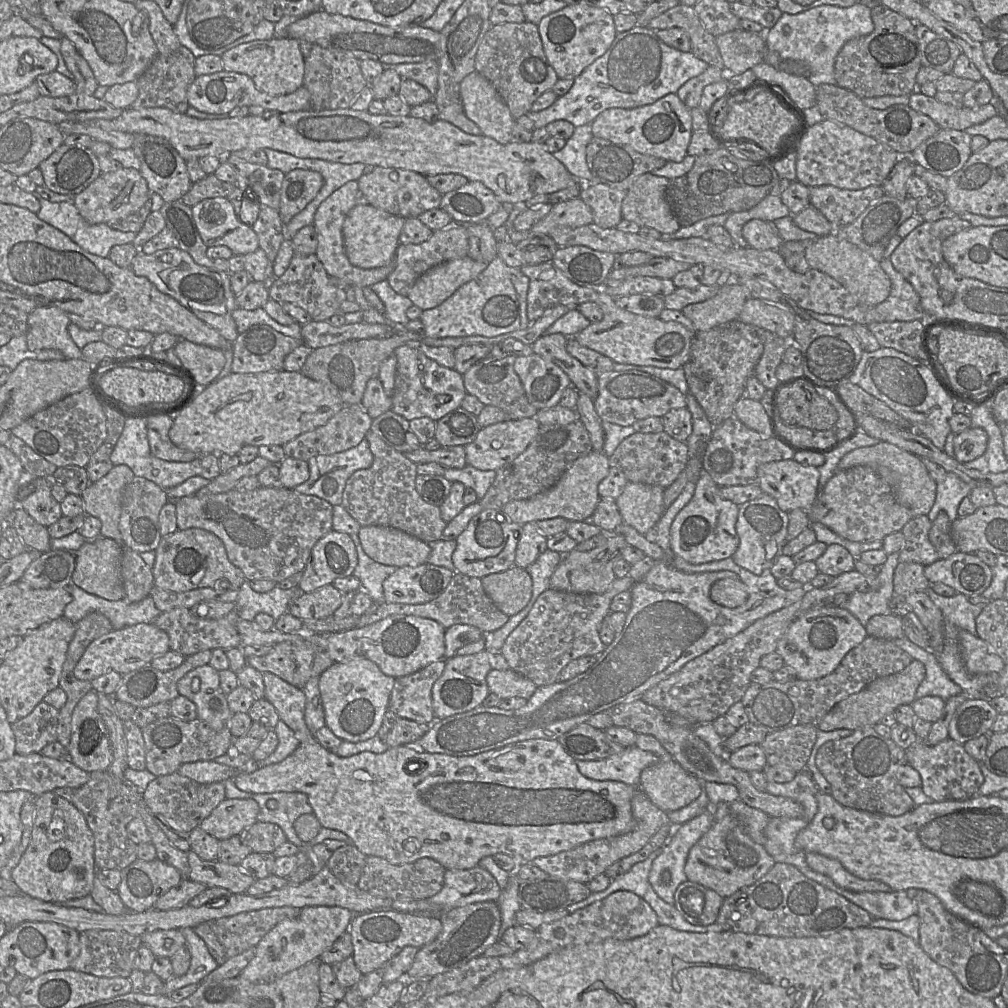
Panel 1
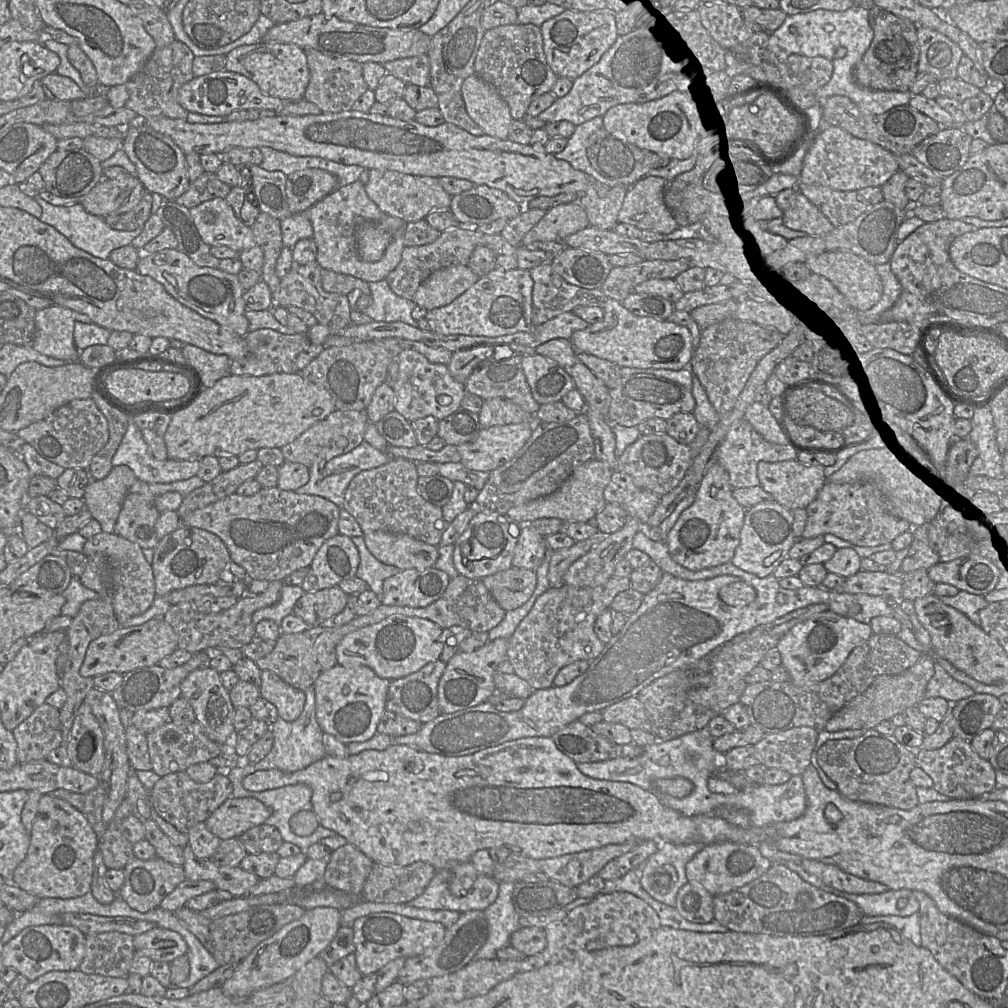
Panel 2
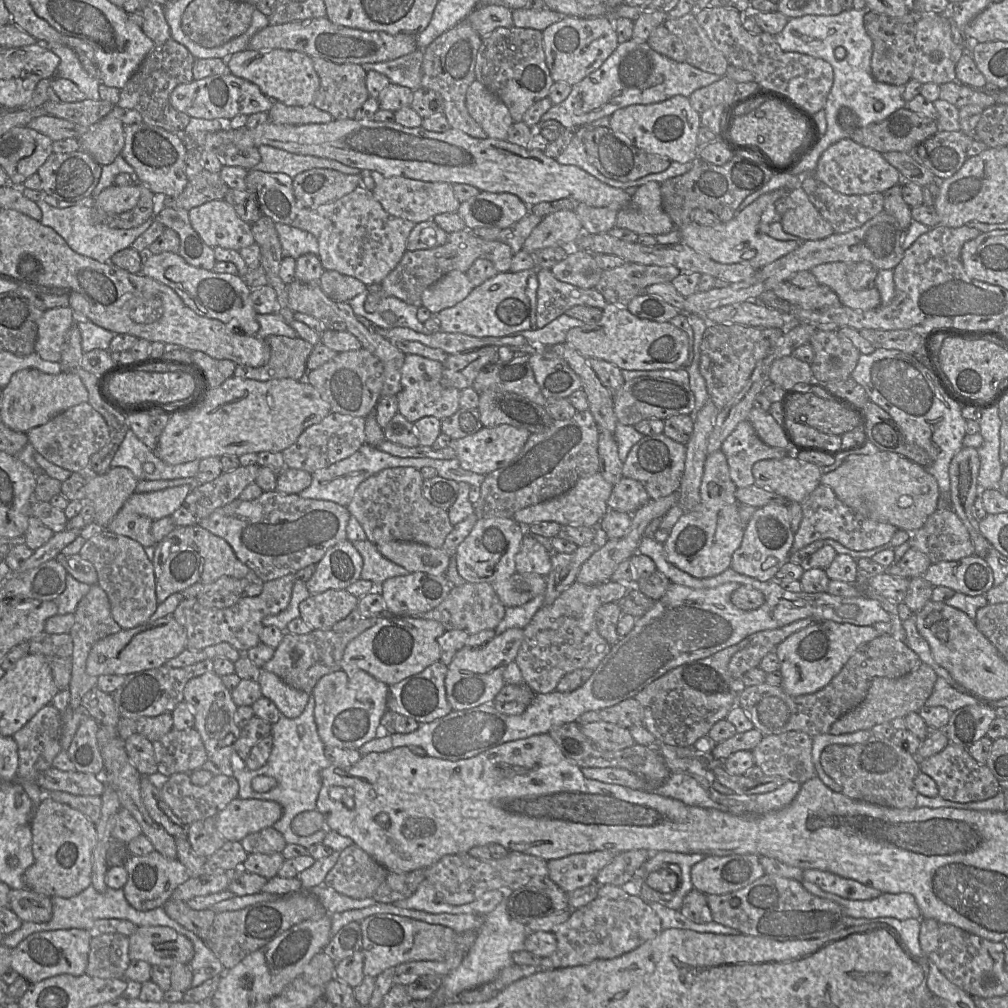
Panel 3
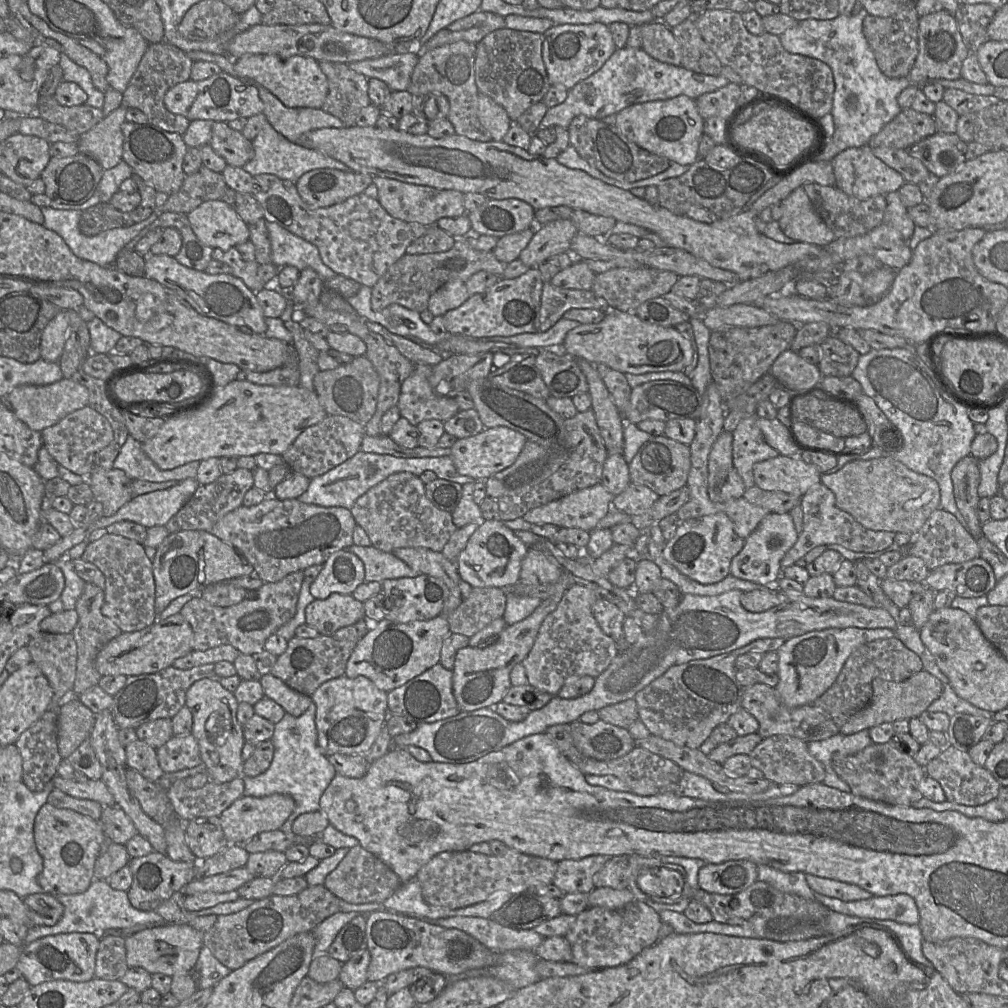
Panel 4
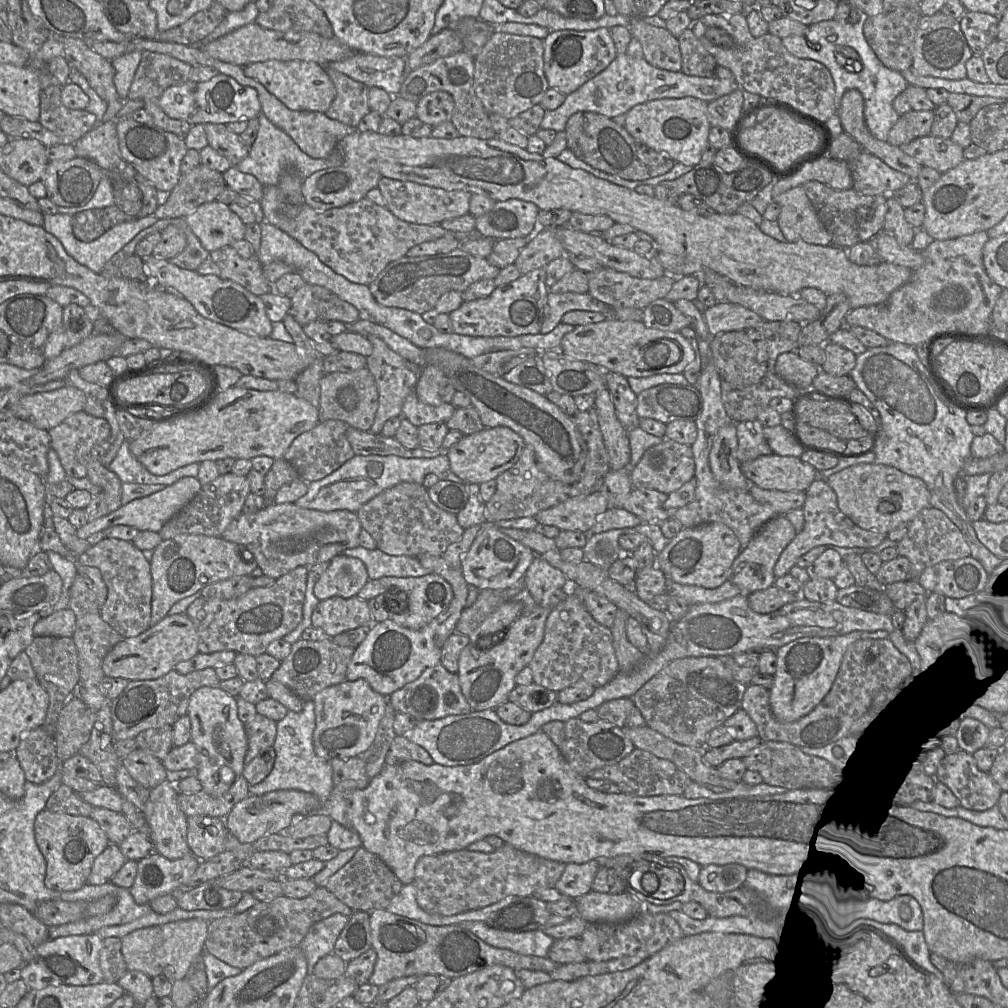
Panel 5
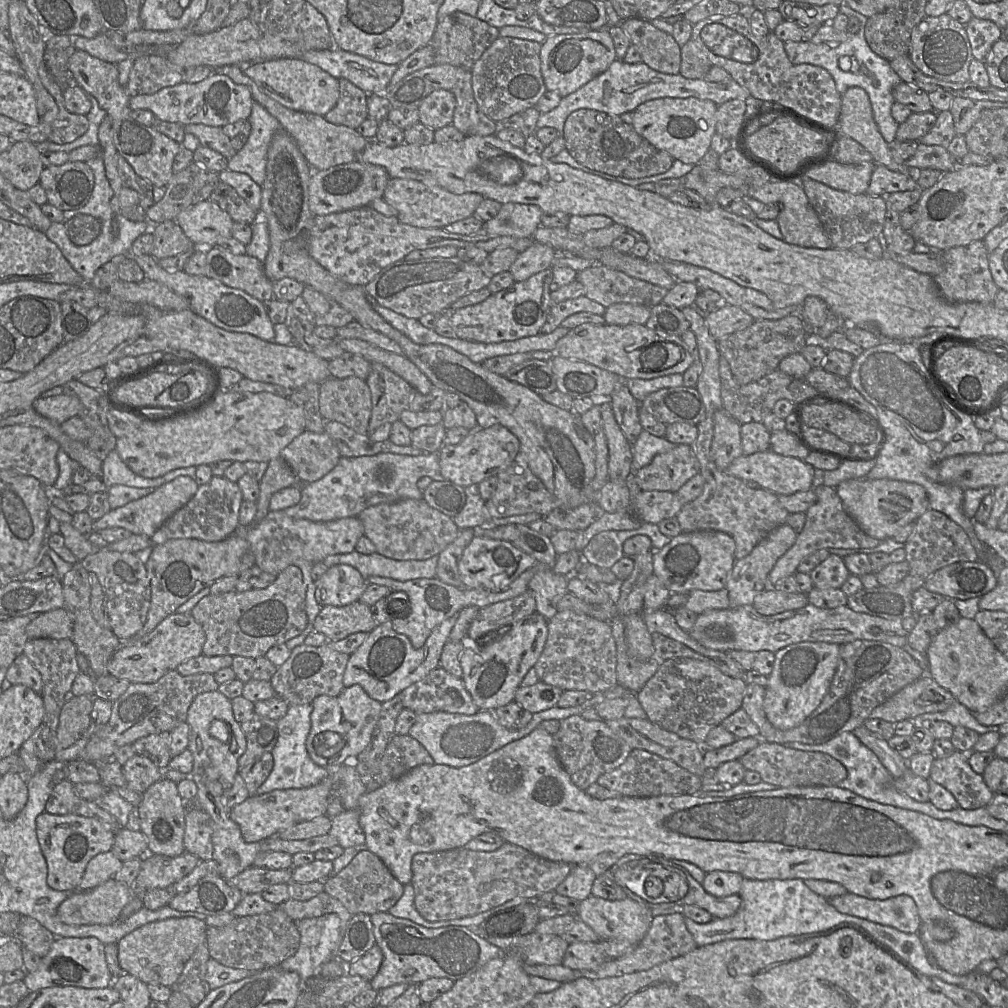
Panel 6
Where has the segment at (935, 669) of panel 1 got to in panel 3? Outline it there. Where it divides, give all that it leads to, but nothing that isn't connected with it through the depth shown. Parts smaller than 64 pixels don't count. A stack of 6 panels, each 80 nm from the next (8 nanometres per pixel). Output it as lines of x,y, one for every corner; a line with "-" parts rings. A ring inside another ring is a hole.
942,677
936,679
933,691
925,705
931,707
942,706
950,713
971,705
987,703
972,693
960,692
949,685

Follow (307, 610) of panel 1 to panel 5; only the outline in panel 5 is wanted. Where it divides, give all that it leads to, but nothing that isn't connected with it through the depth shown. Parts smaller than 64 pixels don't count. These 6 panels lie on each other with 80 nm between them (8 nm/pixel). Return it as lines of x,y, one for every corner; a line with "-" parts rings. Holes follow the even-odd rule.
334,596
320,600
311,616
311,625
322,630
330,638
372,624
373,617
368,602
356,596
351,598

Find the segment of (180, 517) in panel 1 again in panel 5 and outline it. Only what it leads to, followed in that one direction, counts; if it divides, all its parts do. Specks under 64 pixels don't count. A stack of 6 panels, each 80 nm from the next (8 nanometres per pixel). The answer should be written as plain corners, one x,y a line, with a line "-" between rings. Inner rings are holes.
271,503
255,513
241,513
222,533
224,540
239,544
252,553
261,574
278,579
299,566
311,567
314,564
330,562
346,549
359,546
361,523
355,512
348,510
320,511
297,506
295,503

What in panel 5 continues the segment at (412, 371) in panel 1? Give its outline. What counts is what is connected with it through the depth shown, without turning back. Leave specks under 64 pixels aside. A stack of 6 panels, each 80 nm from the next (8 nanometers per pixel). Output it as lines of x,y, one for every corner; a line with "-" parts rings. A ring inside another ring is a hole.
413,391
403,403
402,418
406,418
416,427
436,422
446,423
455,410
456,408
451,403
444,403
439,406
425,404
418,399
415,391

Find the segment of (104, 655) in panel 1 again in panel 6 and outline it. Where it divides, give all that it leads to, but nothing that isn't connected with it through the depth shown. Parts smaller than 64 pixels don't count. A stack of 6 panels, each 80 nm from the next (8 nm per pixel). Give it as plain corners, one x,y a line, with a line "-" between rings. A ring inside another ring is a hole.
191,613
170,614
150,633
132,644
121,645
112,655
108,665
109,675
130,683
155,683
181,663
202,654
205,632

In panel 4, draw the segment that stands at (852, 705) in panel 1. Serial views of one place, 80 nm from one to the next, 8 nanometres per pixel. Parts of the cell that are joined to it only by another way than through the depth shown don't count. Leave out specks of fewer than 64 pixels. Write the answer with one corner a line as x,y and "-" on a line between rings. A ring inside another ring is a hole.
924,669
901,682
886,681
876,678
872,681
872,698
869,704
855,713
840,729
839,734
855,734
869,730
882,723
919,717
929,705
940,697
943,683

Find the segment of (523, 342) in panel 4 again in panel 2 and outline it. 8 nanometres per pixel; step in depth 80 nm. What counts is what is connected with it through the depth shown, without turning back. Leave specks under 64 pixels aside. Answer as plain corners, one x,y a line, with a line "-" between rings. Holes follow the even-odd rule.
573,311
564,312
557,317
533,328
537,345
556,338
570,339
573,332
585,329
589,324

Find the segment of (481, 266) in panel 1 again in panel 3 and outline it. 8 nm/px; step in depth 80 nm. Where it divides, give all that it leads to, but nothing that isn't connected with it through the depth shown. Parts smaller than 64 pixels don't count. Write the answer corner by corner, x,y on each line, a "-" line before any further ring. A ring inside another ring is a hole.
453,270
424,290
421,296
422,306
432,314
437,314
464,300
473,288
466,273

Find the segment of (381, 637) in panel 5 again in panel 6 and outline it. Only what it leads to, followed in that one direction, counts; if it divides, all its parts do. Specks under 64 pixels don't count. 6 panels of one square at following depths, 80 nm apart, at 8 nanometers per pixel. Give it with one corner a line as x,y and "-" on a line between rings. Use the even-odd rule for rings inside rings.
457,615
445,619
432,631
425,645
420,649
415,649
408,637
393,630
391,623
379,624
350,655
343,678
344,687
360,685
371,698
380,703
394,698
440,666
443,647
449,641
456,620

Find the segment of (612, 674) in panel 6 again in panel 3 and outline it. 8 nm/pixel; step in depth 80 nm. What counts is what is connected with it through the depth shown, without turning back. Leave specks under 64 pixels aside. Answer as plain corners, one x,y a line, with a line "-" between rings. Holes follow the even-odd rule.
614,580
597,585
575,581
551,605
543,605
523,628
523,640
514,660
521,671
523,683
535,694
549,693
556,690
557,684
566,674
576,669
596,669
611,649
611,645
598,632
596,612
605,603
617,603
631,588
632,585

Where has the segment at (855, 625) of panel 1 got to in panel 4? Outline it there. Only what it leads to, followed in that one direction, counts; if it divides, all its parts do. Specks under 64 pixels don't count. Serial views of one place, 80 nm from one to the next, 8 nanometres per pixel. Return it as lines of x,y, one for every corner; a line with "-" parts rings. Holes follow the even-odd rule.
848,627
812,631
786,640
777,650
779,682
775,690
778,697
790,708
813,702
833,685
855,649
864,643
892,637
895,637
894,631
886,628

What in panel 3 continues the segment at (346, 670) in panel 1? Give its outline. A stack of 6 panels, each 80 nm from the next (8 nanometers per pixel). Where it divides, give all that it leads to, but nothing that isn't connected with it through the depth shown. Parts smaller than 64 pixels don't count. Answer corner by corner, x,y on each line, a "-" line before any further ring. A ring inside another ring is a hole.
338,670
324,675
312,693
315,699
314,719
325,747
359,750
381,732
381,719
387,711
388,685
363,670

